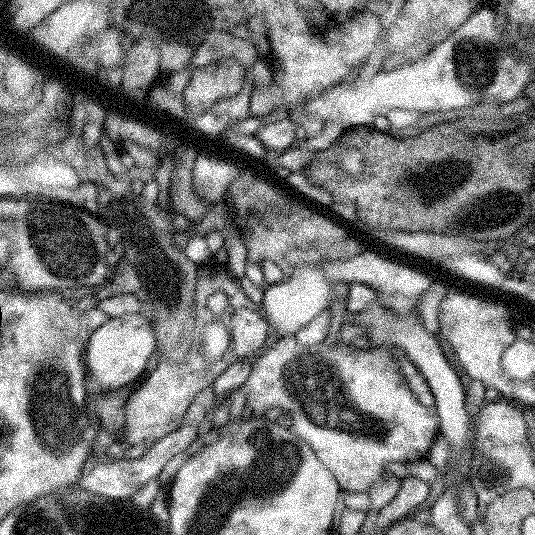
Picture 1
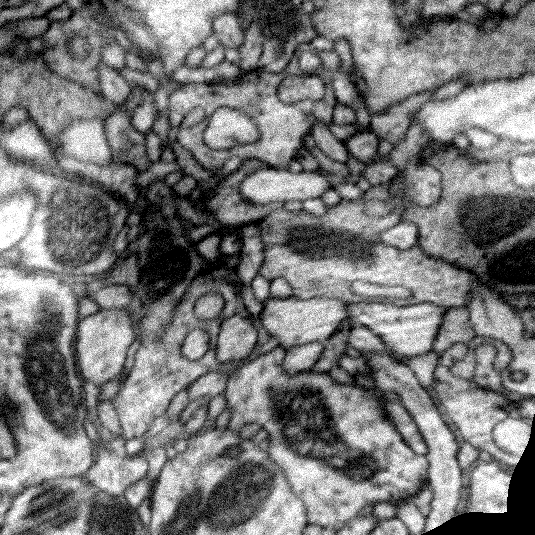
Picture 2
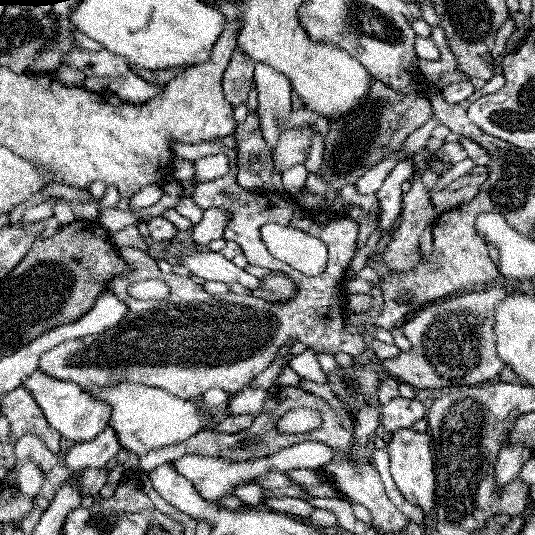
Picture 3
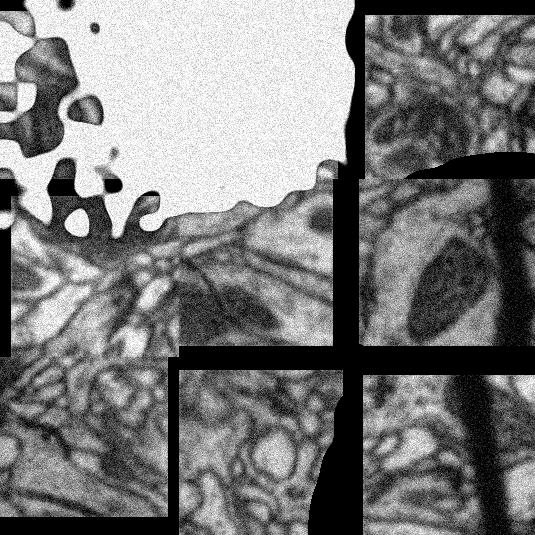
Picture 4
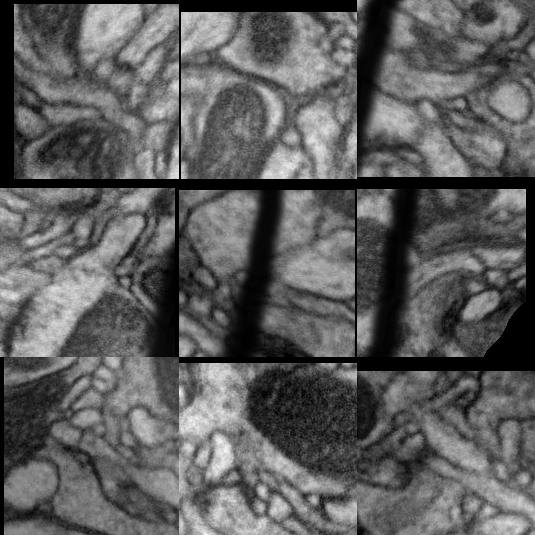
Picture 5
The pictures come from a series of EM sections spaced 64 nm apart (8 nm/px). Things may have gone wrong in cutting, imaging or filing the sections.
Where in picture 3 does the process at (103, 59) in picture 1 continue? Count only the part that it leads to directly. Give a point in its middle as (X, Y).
(294, 147)

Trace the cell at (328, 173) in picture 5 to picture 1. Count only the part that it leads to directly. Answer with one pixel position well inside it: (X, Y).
(120, 305)

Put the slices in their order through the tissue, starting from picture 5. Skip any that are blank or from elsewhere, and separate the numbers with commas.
5, 4, 3, 2, 1

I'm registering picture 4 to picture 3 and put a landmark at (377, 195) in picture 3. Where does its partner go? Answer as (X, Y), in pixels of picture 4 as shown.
(126, 393)

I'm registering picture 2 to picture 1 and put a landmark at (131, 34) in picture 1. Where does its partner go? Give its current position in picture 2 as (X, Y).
(240, 24)

